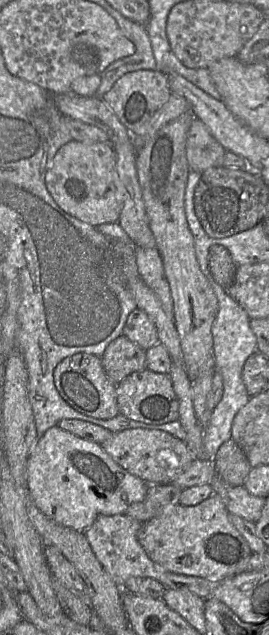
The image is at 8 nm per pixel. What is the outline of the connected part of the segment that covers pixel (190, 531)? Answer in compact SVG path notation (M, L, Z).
M213 494L196 506L171 505L153 519L142 523L137 538L148 557L165 570L207 580L224 580L248 569L252 550L229 519L229 511L220 496Z

